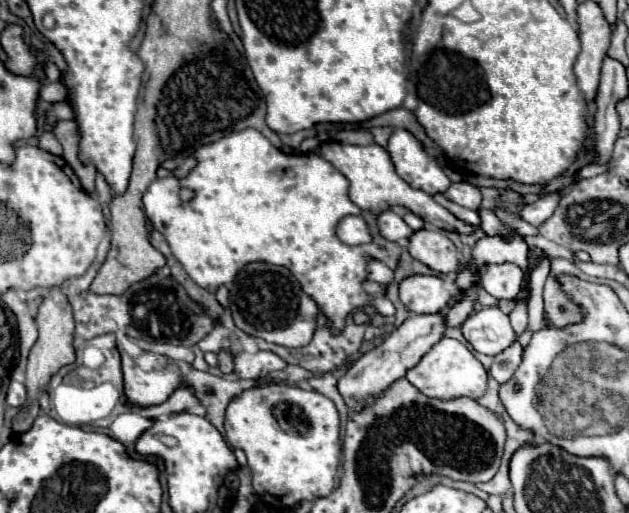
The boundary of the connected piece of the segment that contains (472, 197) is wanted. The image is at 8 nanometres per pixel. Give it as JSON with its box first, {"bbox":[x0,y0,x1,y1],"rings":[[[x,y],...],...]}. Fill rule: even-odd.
{"bbox":[445,182,481,210],"rings":[[[467,182],[451,184],[451,188],[445,192],[445,198],[449,198],[451,202],[455,202],[459,206],[469,208],[469,210],[477,210],[477,206],[481,204],[479,188],[475,188],[473,184],[467,184]]]}

